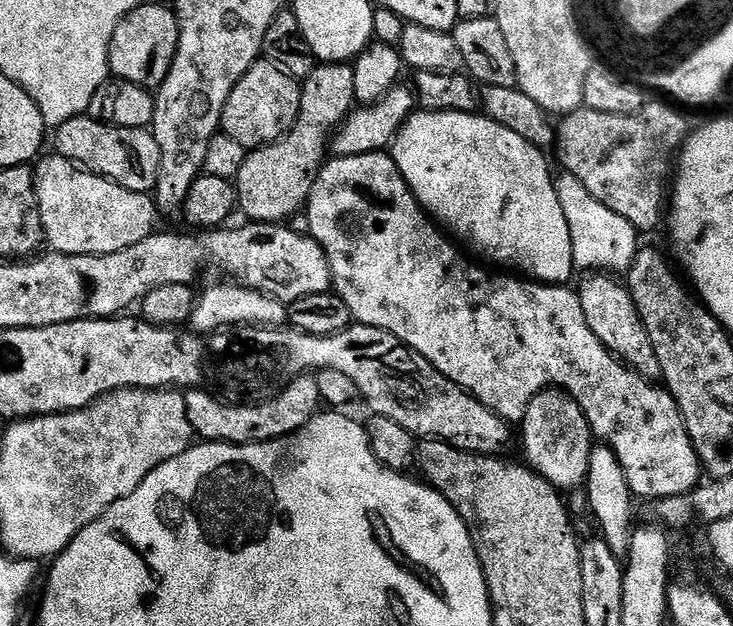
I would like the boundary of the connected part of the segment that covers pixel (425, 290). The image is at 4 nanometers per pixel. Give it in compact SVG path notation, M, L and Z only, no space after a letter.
M387 151L358 154L357 156L337 156L329 159L324 167L320 169L318 178L312 187L312 193L308 196L306 215L308 217L307 235L316 240L318 246L322 246L322 250L330 262L332 288L336 295L342 298L342 302L346 302L346 306L350 306L350 314L355 323L374 326L378 330L386 330L390 334L394 334L407 348L413 348L418 354L422 354L422 358L426 358L426 362L430 362L442 375L450 378L450 382L454 382L462 390L469 392L475 400L482 402L493 414L500 416L505 422L513 422L512 420L516 420L515 422L523 421L530 402L536 397L537 392L543 392L545 388L554 387L570 393L578 402L580 409L584 411L584 417L593 437L611 448L612 453L618 458L618 462L626 474L626 482L630 486L633 497L640 499L641 496L642 499L648 500L647 502L655 502L671 496L686 496L701 483L702 469L700 459L690 442L684 419L674 402L674 398L667 388L641 376L635 368L628 367L609 348L602 346L602 342L598 342L598 338L590 330L590 326L586 326L579 291L572 289L571 292L571 287L563 284L542 284L527 278L517 278L512 274L491 276L487 272L487 270L489 271L487 267L469 259L433 223L428 213L421 208L419 202L414 198L414 194L408 189L408 184L402 178L398 166L392 161L392 157Z

